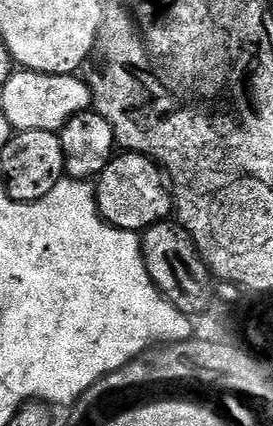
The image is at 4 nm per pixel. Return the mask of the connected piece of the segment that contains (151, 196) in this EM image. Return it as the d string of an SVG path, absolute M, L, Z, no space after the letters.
M122 152L111 158L109 164L104 168L104 172L96 179L96 193L98 211L102 214L102 219L111 222L121 230L145 232L149 226L154 226L157 222L167 221L175 213L174 196L163 171L154 159L147 158L143 154Z

